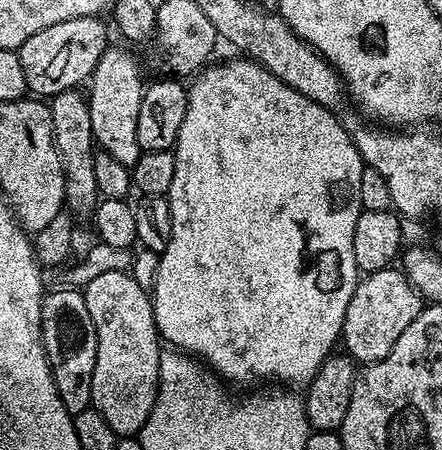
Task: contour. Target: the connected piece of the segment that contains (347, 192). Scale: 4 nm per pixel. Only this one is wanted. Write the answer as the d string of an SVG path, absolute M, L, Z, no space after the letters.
M247 57L235 58L205 66L188 87L186 117L182 120L182 129L178 129L174 148L174 181L170 181L167 193L172 222L170 241L168 248L159 252L160 264L156 266L156 280L150 288L154 321L160 330L161 340L169 348L199 357L229 384L260 385L263 379L277 379L280 382L277 384L300 389L311 383L320 366L333 354L335 347L332 346L335 343L337 346L342 339L346 305L350 305L350 297L354 297L358 282L354 261L354 225L358 225L362 210L358 192L366 164L360 158L354 141L331 111L274 77L261 63Z

